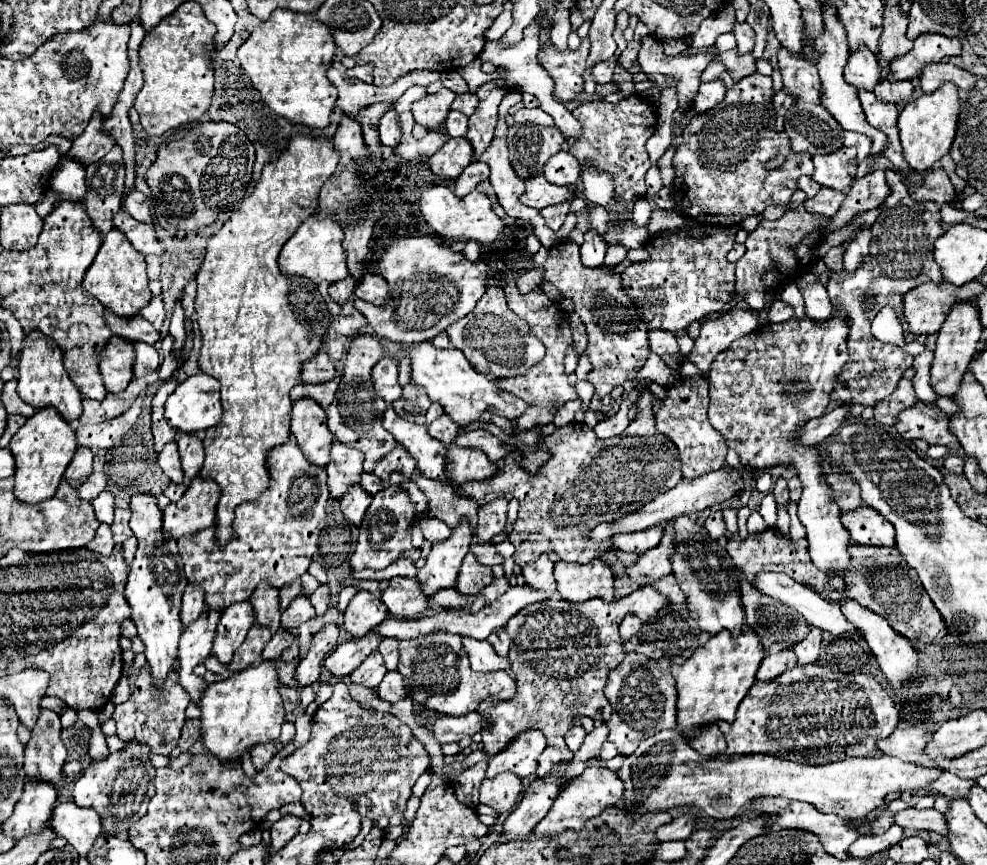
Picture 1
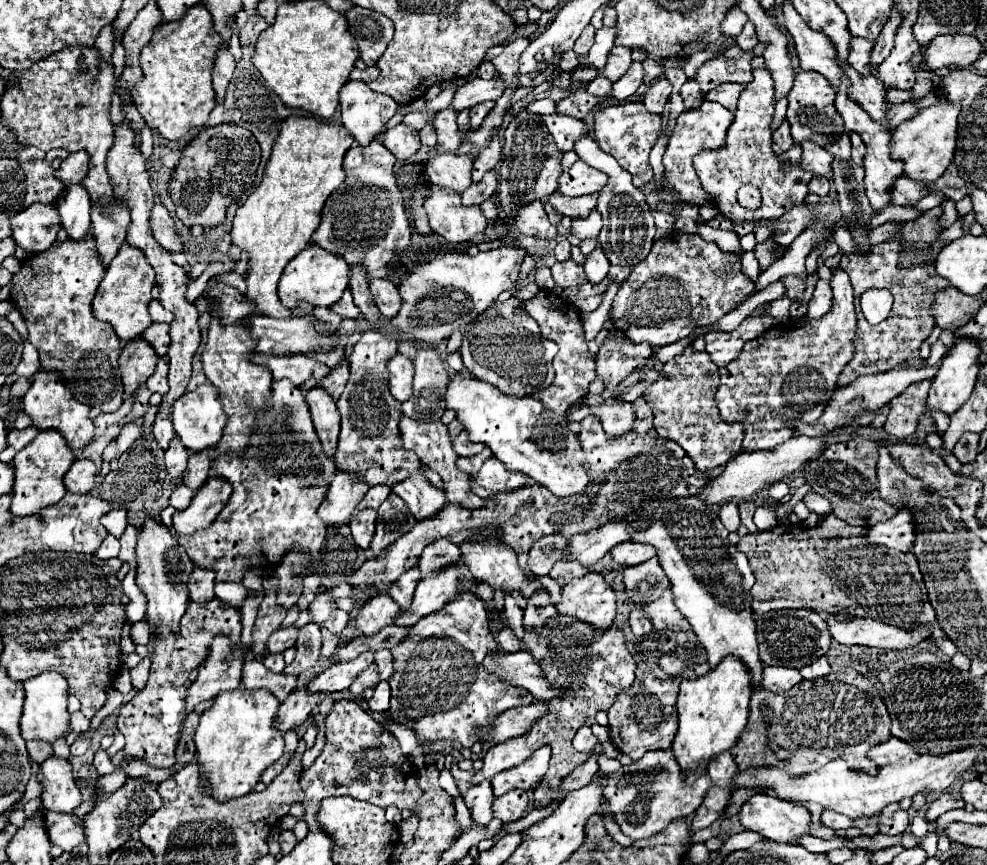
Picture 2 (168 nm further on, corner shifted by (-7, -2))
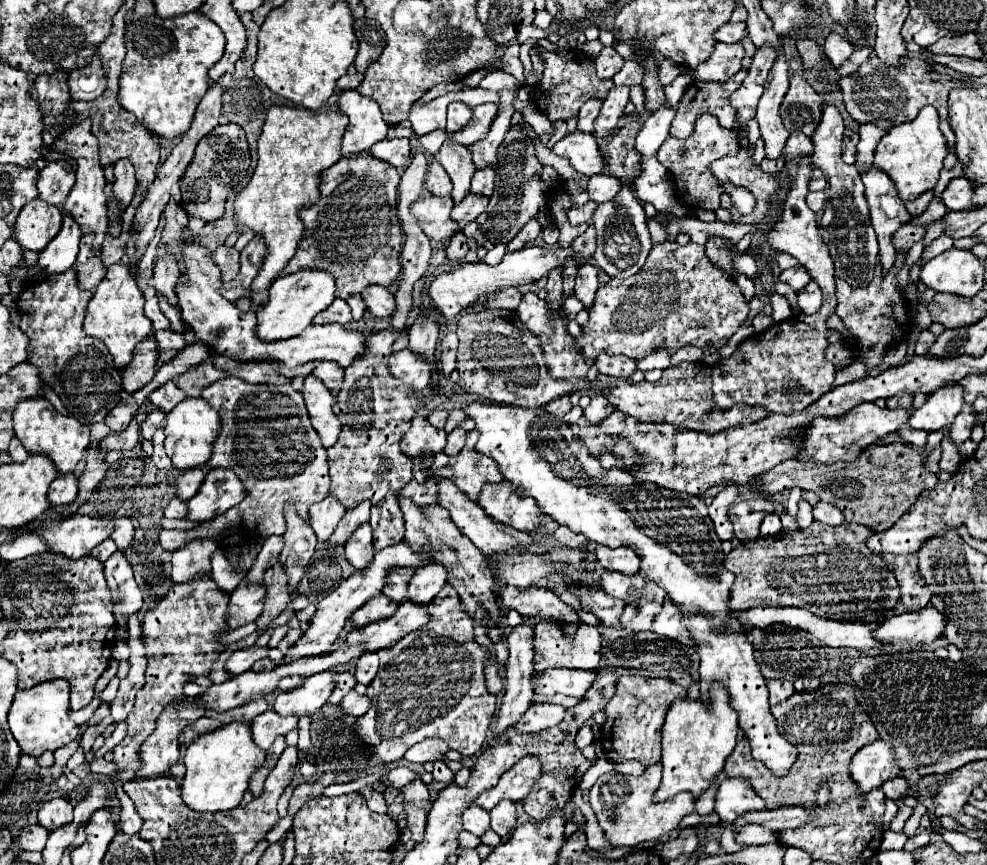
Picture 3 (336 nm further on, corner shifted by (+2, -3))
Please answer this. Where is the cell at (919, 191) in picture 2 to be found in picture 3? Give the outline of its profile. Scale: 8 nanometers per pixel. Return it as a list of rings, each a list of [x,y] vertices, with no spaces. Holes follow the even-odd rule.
[[[927,190],[927,192],[923,192],[919,198],[915,198],[915,200],[911,200],[911,202],[905,202],[905,208],[907,208],[907,212],[913,216],[913,214],[921,214],[925,208],[927,208],[927,204],[931,202],[931,198],[933,198],[933,190]]]

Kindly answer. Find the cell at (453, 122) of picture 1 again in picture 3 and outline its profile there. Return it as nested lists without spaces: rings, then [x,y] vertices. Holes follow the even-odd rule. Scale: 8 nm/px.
[[[453,102],[447,110],[447,132],[457,132],[461,130],[471,118],[471,108],[461,104],[461,102]]]

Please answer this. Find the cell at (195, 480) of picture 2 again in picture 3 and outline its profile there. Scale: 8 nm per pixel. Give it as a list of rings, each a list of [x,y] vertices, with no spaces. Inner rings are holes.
[[[195,468],[195,470],[183,470],[179,474],[179,478],[175,480],[175,494],[181,498],[181,500],[191,500],[193,494],[197,494],[201,482],[205,478],[205,472],[201,468]]]

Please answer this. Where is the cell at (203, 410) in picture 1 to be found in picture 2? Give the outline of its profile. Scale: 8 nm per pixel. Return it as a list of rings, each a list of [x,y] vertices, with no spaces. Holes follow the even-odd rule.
[[[210,383],[200,385],[196,391],[184,393],[176,403],[174,403],[174,411],[172,411],[172,421],[174,421],[174,431],[180,437],[182,445],[192,451],[192,453],[200,453],[204,449],[212,449],[218,445],[224,425],[226,425],[226,415],[222,411],[222,403],[216,395],[216,387]]]

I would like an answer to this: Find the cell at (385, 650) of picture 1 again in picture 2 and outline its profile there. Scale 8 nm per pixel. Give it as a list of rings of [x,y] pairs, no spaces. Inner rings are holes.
[[[380,649],[374,653],[374,663],[380,671],[380,681],[386,681],[392,675],[392,655],[388,649]]]

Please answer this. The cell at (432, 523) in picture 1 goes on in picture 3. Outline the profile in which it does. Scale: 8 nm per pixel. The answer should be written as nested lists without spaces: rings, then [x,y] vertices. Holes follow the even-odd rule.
[[[439,562],[423,564],[415,570],[415,576],[409,582],[407,598],[411,598],[411,602],[427,604],[443,588],[445,580],[447,580],[447,570],[443,564]]]

